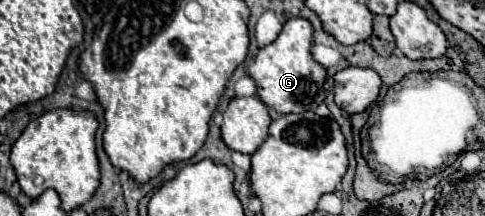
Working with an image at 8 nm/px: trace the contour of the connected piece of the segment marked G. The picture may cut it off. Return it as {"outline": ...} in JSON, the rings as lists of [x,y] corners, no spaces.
{"outline":[[[288,19],[278,35],[278,39],[262,47],[248,67],[248,75],[256,81],[258,99],[274,109],[278,115],[314,111],[324,101],[324,79],[326,71],[320,63],[312,59],[312,25],[306,19]]]}

